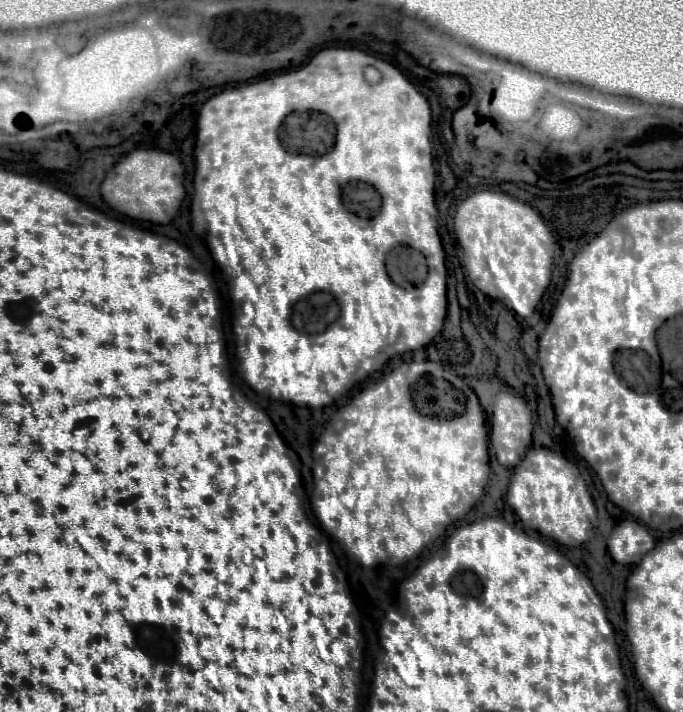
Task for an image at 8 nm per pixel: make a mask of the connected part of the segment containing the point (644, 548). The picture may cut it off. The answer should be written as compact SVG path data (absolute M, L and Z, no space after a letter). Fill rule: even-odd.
M625 519L615 525L607 539L607 549L617 563L639 563L645 553L655 547L655 539L635 519Z

